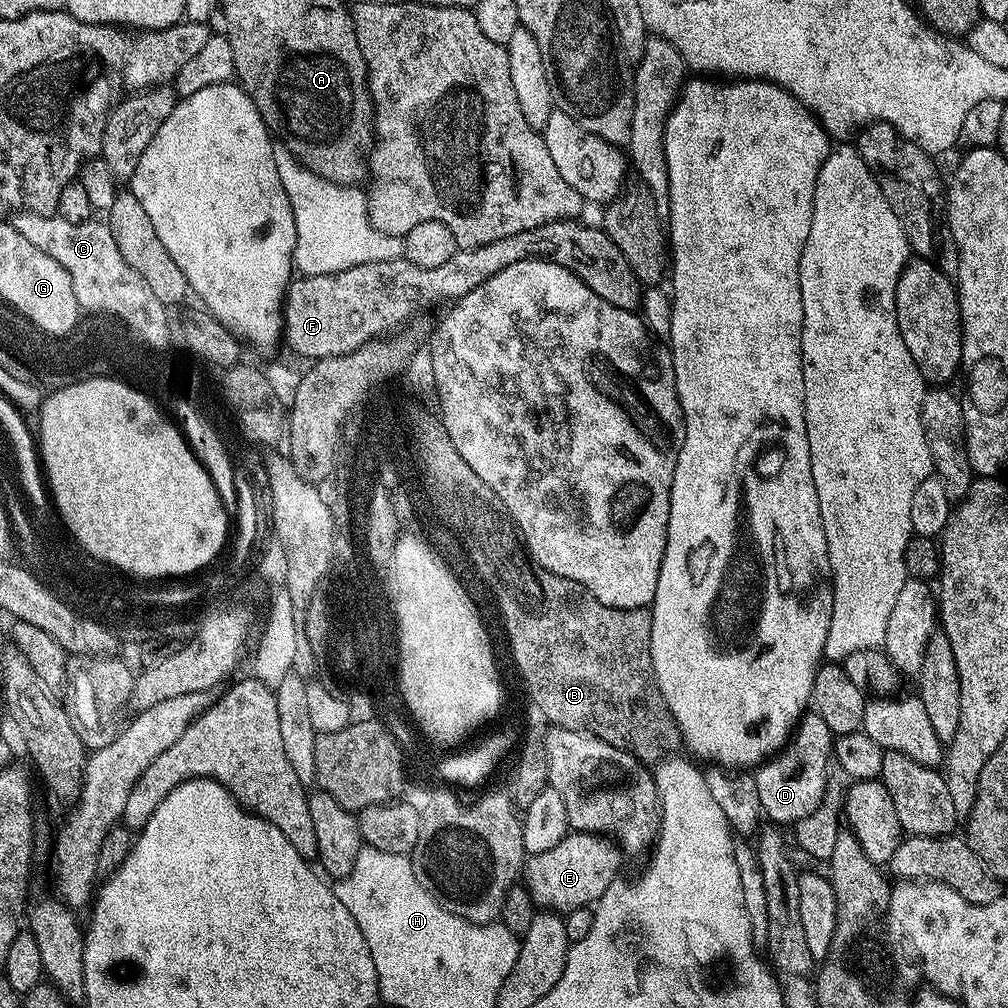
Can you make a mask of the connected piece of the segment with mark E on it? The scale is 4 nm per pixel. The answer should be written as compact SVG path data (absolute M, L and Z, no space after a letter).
M569 831L550 850L528 856L522 869L522 884L532 896L535 907L567 914L585 906L595 905L618 878L622 852L611 839L595 832Z

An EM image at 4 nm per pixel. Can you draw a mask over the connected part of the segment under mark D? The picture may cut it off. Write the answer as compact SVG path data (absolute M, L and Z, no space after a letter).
M815 710L809 711L803 717L798 735L791 741L787 751L755 769L761 813L767 819L769 816L772 819L769 821L776 826L794 826L799 820L806 818L806 814L814 814L814 810L818 810L818 802L822 802L826 794L828 761L833 759L833 756L832 731Z

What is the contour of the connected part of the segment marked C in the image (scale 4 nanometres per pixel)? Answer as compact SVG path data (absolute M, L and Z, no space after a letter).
M20 214L15 217L16 229L38 250L46 250L58 266L62 266L70 274L74 282L74 298L78 298L81 309L88 312L109 312L117 316L119 322L129 333L138 338L152 341L152 344L173 343L172 328L168 325L165 304L154 293L150 286L134 274L134 270L118 254L118 246L114 242L112 232L107 223L89 222L75 224L66 222L59 214L54 216L33 216Z

